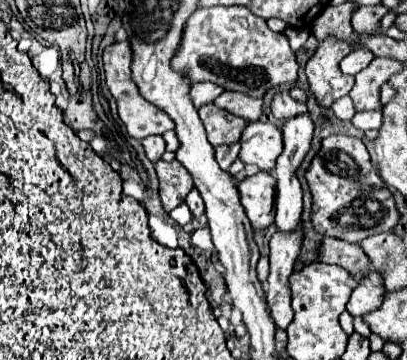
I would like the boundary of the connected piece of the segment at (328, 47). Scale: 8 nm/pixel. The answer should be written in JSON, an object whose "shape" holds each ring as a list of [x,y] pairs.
{"shape":[[[326,39],[318,43],[316,53],[308,59],[306,77],[310,93],[316,97],[322,109],[330,109],[334,101],[344,97],[352,89],[354,77],[340,73],[338,63],[354,49],[354,43],[348,39]]]}

